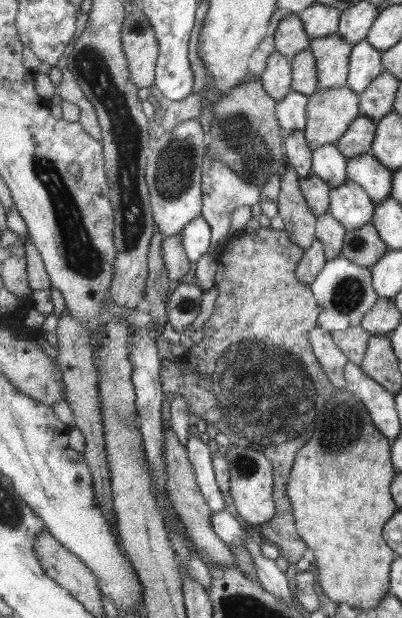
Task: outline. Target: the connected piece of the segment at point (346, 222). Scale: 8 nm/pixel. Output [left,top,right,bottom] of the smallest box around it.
[331,180,376,232]

